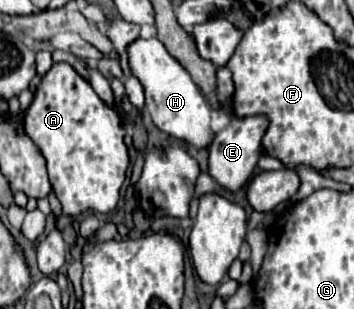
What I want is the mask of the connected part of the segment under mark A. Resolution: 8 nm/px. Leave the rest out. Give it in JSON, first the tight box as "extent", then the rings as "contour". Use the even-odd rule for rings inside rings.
{"extent":[25,63,129,217],"contour":[[[55,63],[41,79],[33,103],[25,113],[25,133],[41,149],[47,161],[49,181],[63,205],[65,215],[77,217],[89,209],[109,213],[117,207],[129,155],[123,143],[125,129],[121,127],[119,115],[119,101],[125,95],[125,89],[119,79],[113,79],[111,87],[117,103],[115,107],[105,107],[105,103],[97,99],[93,87],[89,87],[89,83],[81,79],[73,67],[67,63]]]}

